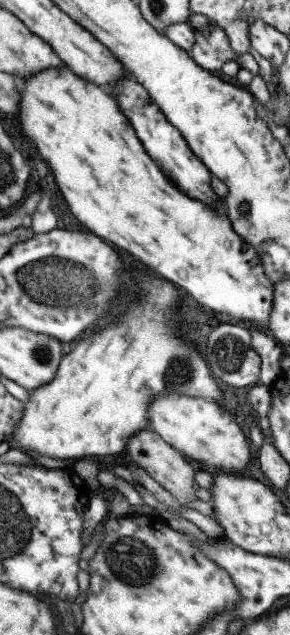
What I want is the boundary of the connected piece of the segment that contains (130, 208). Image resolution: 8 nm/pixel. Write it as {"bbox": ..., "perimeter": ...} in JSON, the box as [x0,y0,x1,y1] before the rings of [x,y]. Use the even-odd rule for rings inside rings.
{"bbox":[17,65,274,332],"perimeter":[[[66,65],[40,72],[33,78],[27,78],[19,88],[21,102],[17,122],[51,168],[55,184],[73,216],[93,234],[127,250],[159,276],[185,288],[201,306],[221,312],[221,316],[232,323],[253,323],[268,332],[274,285],[265,276],[255,248],[233,231],[227,215],[217,213],[204,202],[189,198],[176,187],[145,152],[128,118],[105,87],[77,76]]]}

